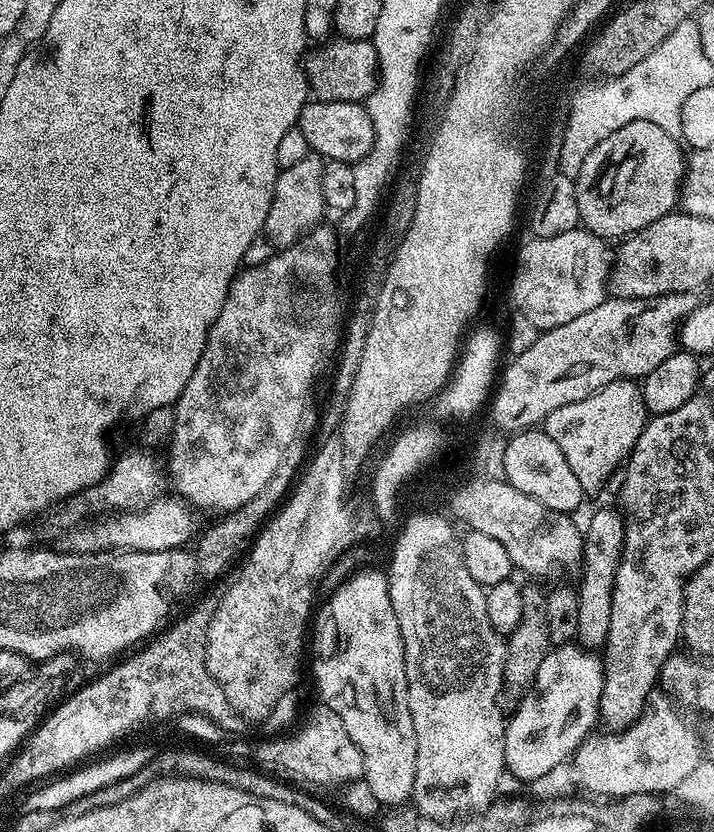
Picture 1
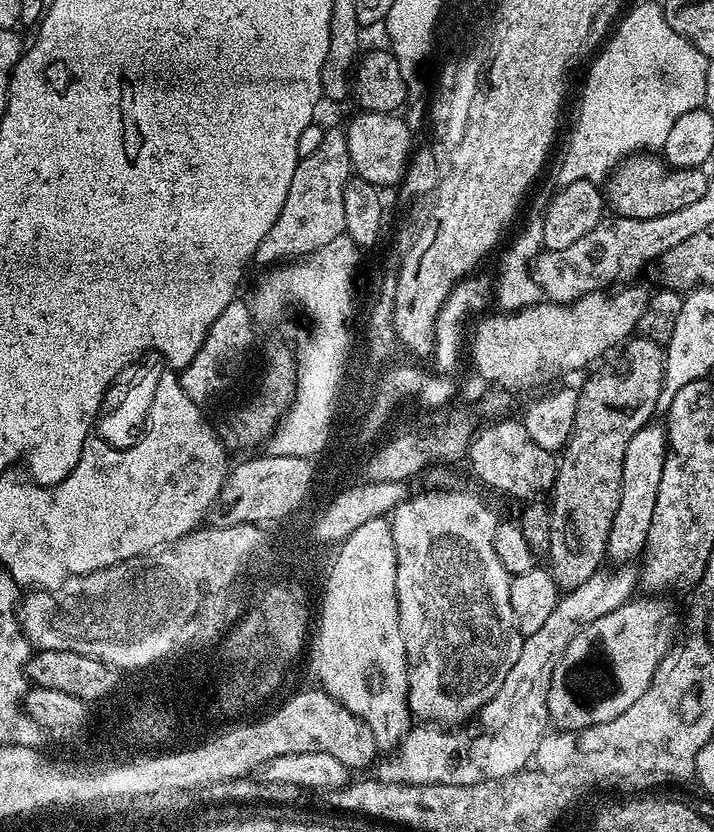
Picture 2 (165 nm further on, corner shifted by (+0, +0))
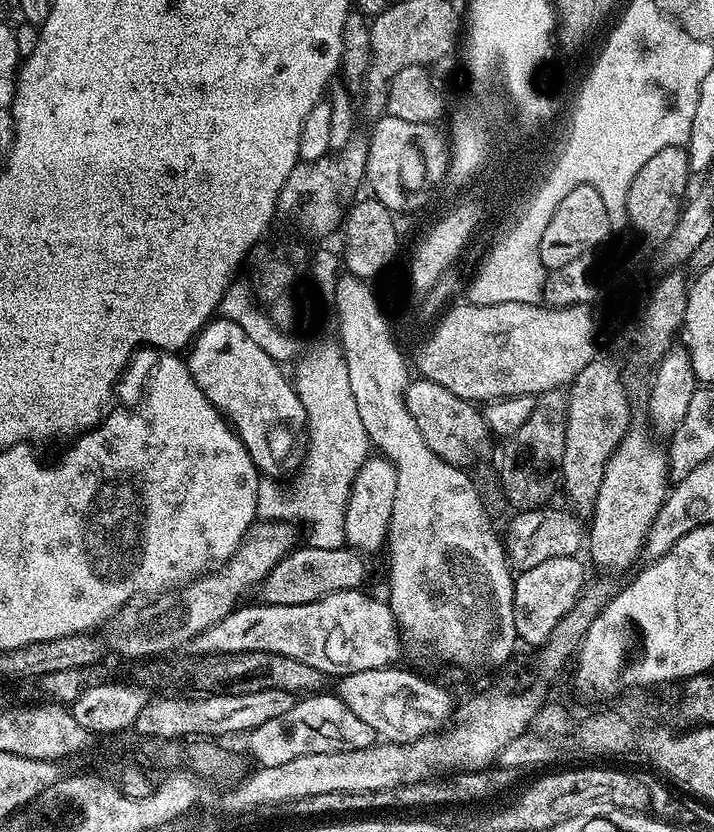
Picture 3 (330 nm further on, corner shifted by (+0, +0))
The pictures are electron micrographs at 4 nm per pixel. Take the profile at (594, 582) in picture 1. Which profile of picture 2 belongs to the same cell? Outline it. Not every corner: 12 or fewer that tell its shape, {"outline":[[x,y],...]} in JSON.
{"outline":[[663,423],[641,426],[622,461],[609,561],[639,557],[668,453]]}

